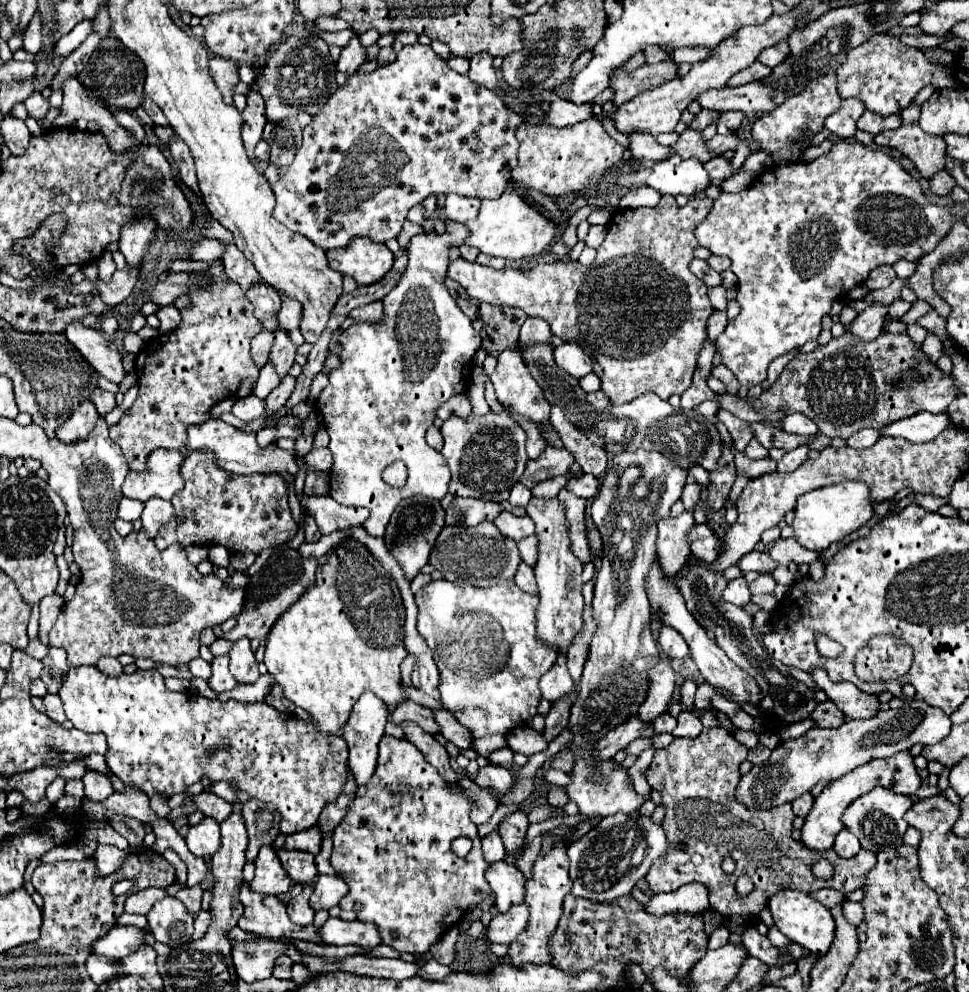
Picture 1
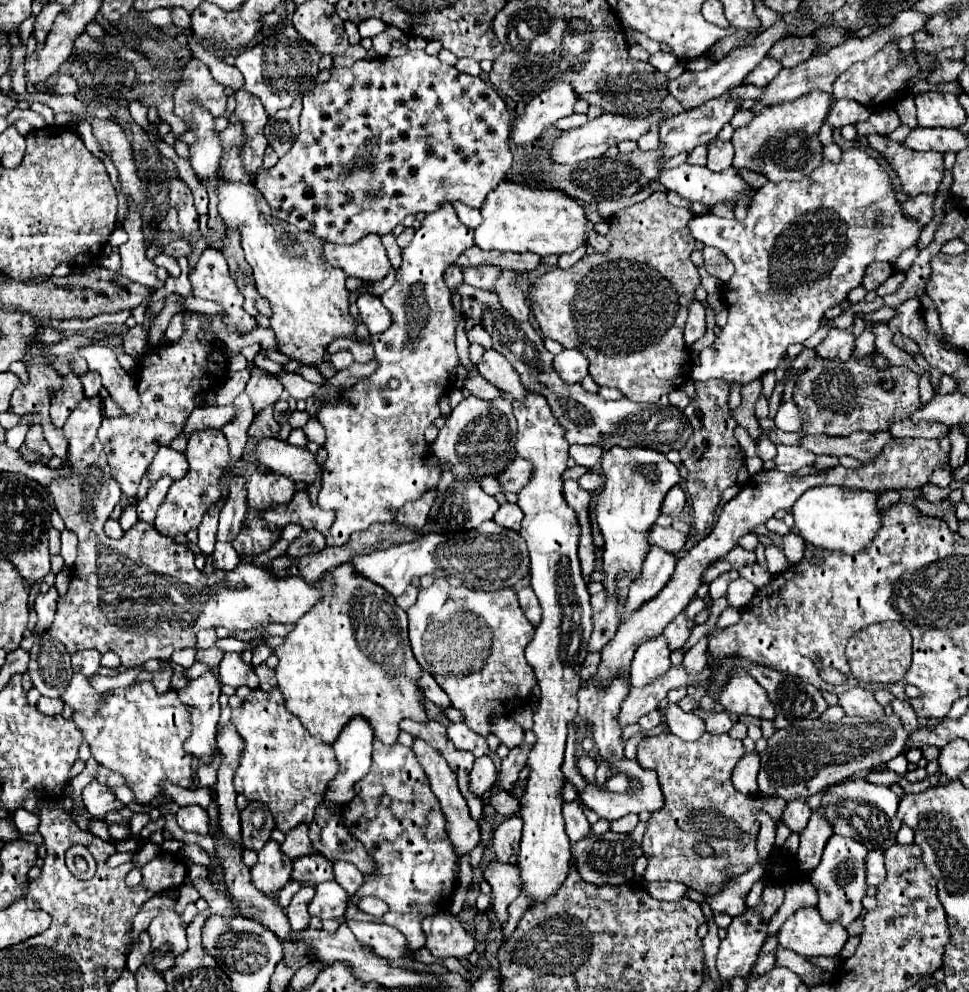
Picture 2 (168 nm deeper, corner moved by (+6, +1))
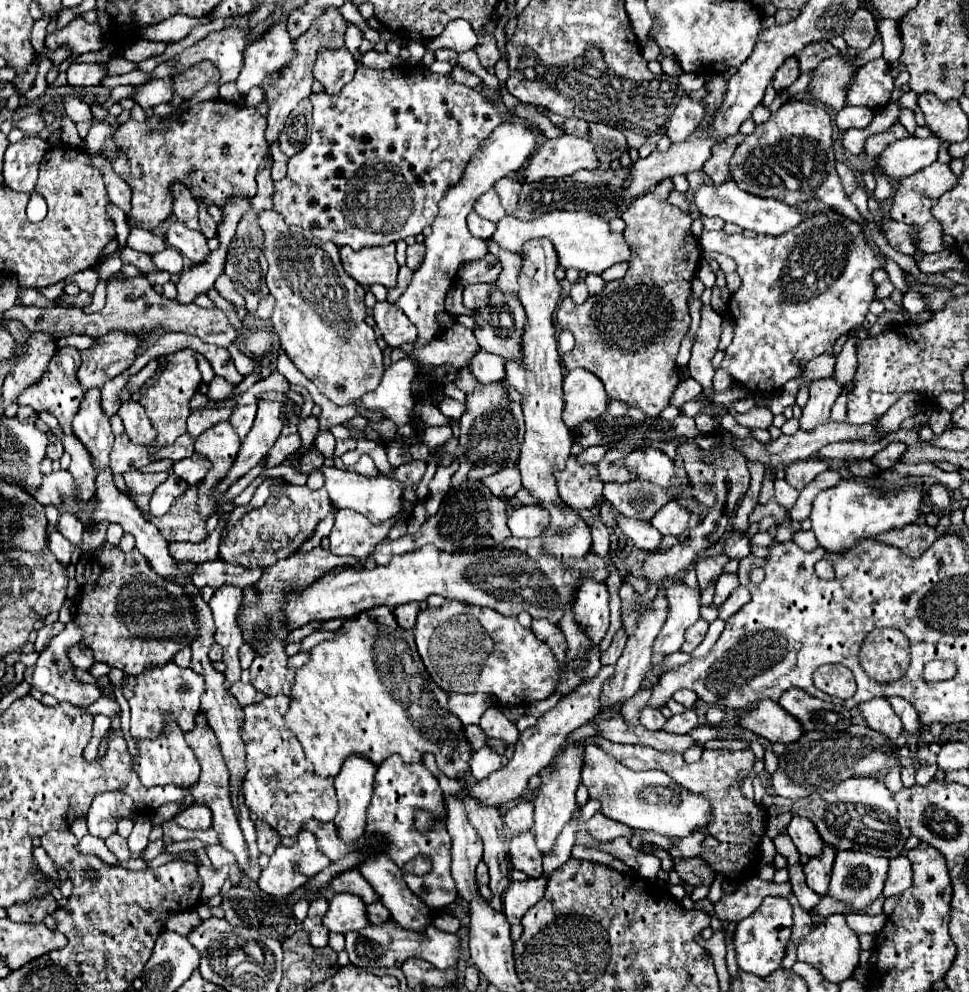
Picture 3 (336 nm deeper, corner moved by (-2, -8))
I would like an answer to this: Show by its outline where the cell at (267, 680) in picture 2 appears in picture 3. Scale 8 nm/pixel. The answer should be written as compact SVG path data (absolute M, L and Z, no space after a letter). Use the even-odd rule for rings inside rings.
M316 547L308 553L294 553L294 557L276 561L274 565L266 567L260 581L254 585L254 591L258 595L258 601L252 607L240 607L240 613L236 617L236 623L242 631L244 643L254 649L254 661L250 665L250 683L262 691L266 697L274 695L286 695L292 697L292 683L294 683L294 669L288 667L288 655L286 655L286 637L290 635L292 629L288 629L288 621L284 615L284 593L288 591L300 591L310 587L314 581L318 581L322 575L328 571L340 567L340 565L350 565L352 569L362 569L360 561L354 557L338 557L330 551L324 551L322 547Z

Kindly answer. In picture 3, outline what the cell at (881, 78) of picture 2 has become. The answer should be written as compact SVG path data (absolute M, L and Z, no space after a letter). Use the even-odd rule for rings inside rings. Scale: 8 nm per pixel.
M880 57L866 63L854 79L854 85L848 89L846 105L864 105L870 109L880 109L890 103L894 89L894 79L888 73L888 63Z

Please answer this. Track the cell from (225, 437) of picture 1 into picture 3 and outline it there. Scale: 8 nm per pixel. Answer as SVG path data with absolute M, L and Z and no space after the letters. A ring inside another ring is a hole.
M322 467L324 469L324 489L330 493L332 505L336 509L354 509L356 513L362 513L364 517L368 517L372 523L382 523L388 521L392 517L398 517L398 513L402 511L402 501L404 501L404 491L406 487L402 483L396 483L388 477L364 477L352 471L340 471L336 467Z

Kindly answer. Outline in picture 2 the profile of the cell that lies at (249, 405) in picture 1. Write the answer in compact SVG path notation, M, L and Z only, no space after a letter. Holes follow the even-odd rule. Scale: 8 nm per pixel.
M234 404L226 406L204 406L204 408L194 408L194 412L186 420L184 434L192 434L198 430L220 430L224 424L228 424L236 416Z

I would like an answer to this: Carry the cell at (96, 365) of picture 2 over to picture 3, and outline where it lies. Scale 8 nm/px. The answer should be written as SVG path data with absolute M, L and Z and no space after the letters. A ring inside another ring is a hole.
M126 401L120 405L118 415L124 423L124 431L128 433L130 441L136 445L152 445L156 441L156 431L146 417L146 411L136 401Z

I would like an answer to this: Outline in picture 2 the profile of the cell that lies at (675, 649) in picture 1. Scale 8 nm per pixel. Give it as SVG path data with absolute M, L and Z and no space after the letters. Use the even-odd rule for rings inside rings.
M684 614L682 616L676 616L676 620L672 620L666 626L666 630L662 632L662 636L668 640L668 648L670 650L682 648L686 644L686 640L688 640L690 632L692 632L692 626L694 626L694 622L688 620Z

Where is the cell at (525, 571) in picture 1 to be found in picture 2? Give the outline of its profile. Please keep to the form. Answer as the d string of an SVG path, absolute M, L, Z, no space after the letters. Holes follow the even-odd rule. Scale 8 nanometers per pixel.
M526 586L526 588L518 590L518 600L520 600L520 606L522 606L526 618L528 618L532 624L538 624L540 612L538 612L538 600L536 600L532 588Z

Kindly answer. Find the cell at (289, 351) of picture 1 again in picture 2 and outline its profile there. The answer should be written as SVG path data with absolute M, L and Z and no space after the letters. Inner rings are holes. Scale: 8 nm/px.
M256 366L252 370L252 378L246 384L246 392L250 394L250 398L254 402L254 412L260 412L262 408L278 402L282 390L284 390L284 386L282 386L280 378L274 372L268 372L260 366Z

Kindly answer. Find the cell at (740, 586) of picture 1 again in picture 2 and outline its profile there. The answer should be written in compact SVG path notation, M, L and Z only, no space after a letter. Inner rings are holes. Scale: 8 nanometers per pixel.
M724 572L724 574L720 574L712 584L710 584L710 598L714 600L714 598L722 598L722 596L726 596L728 594L728 584L732 582L732 580L736 580L740 574L738 572Z

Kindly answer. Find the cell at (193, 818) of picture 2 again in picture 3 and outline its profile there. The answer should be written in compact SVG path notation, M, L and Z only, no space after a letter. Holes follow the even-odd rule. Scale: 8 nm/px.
M192 803L186 809L182 809L174 821L184 829L210 829L212 827L212 813L206 805Z

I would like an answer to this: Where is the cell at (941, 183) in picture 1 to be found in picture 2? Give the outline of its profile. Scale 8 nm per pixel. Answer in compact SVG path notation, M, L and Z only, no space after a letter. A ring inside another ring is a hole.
M920 194L902 204L902 210L908 216L916 216L916 220L922 220L922 224L928 224L934 220L934 194Z

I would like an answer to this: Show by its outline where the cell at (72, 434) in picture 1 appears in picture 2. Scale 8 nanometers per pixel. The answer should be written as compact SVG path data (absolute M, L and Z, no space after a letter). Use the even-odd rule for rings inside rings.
M76 374L64 376L64 384L62 384L60 392L56 394L52 410L50 410L52 424L56 428L62 428L64 422L66 422L66 418L70 416L70 412L82 402L82 398L84 398L84 392L82 392L80 378Z

